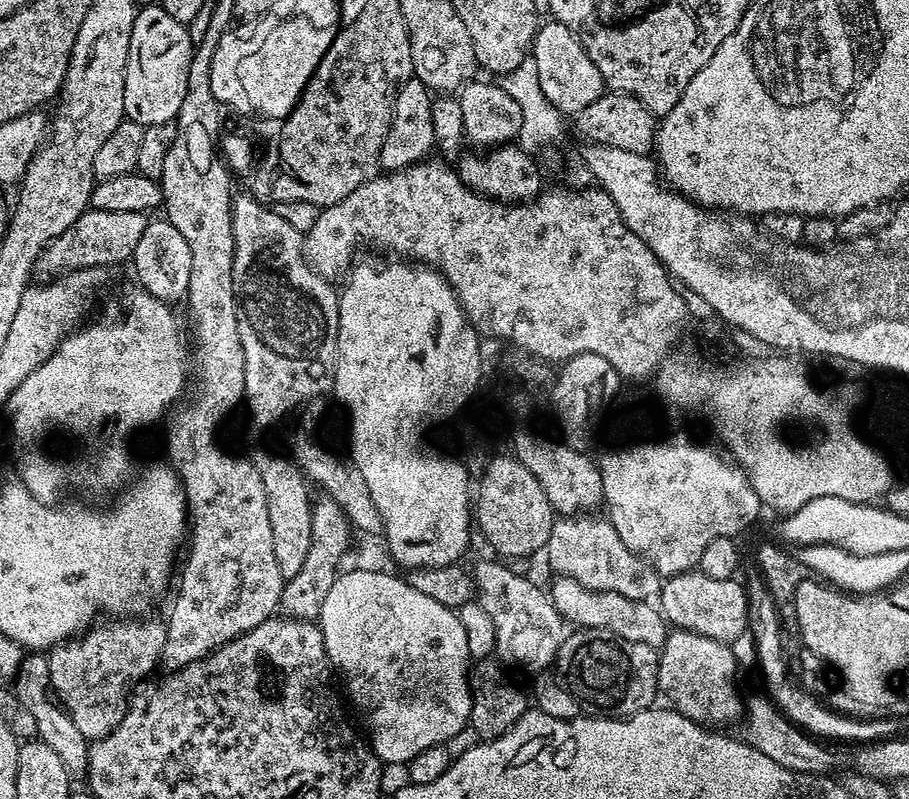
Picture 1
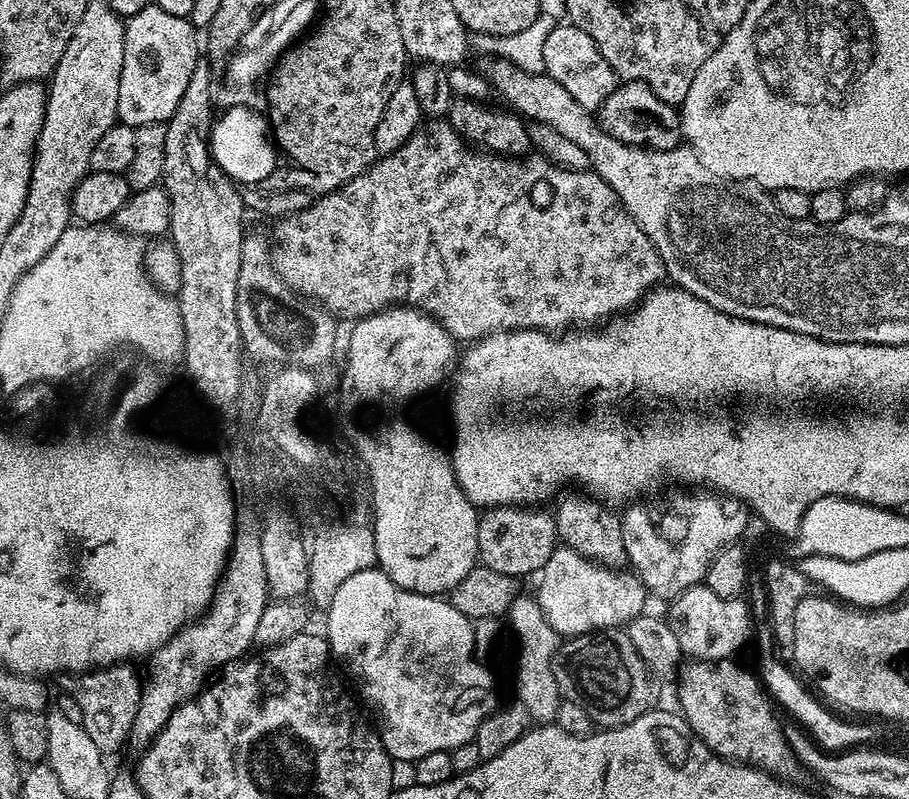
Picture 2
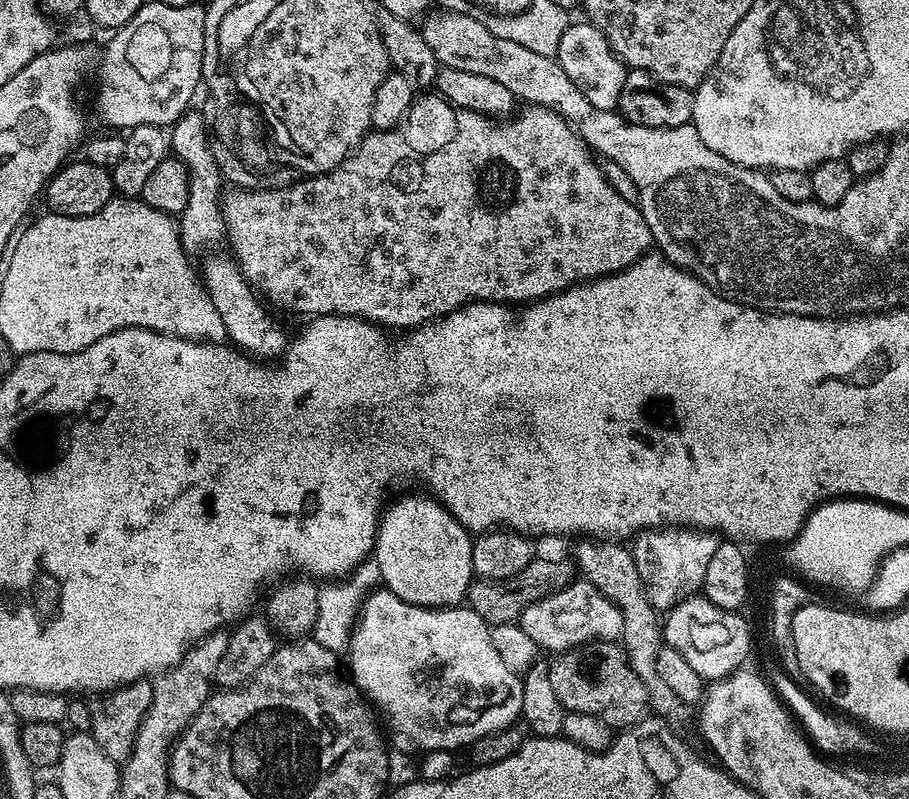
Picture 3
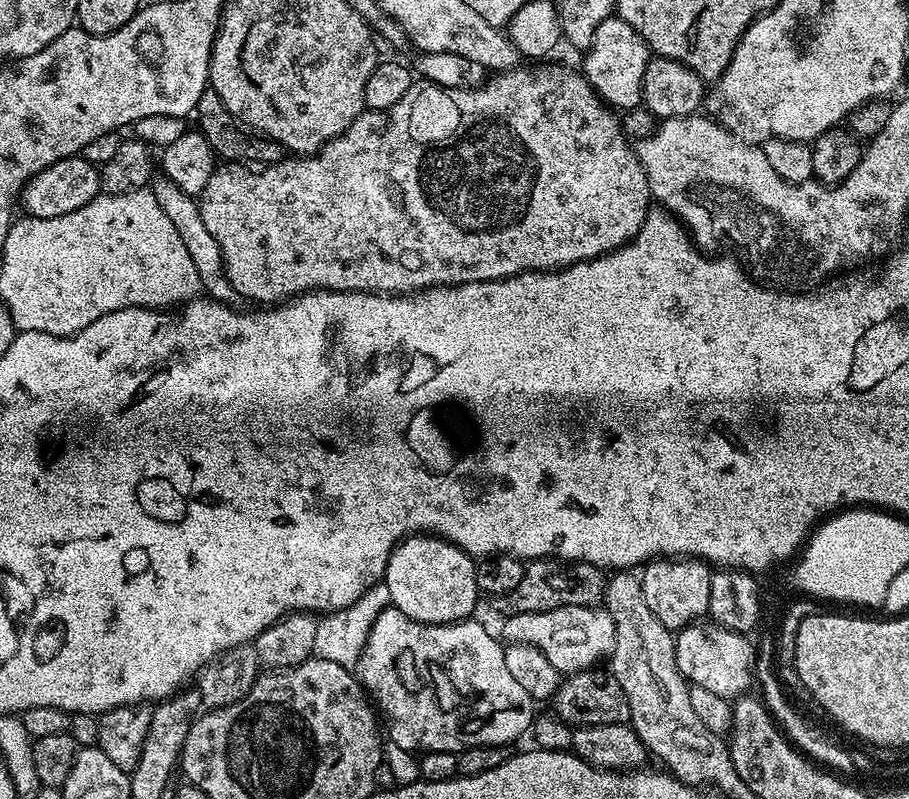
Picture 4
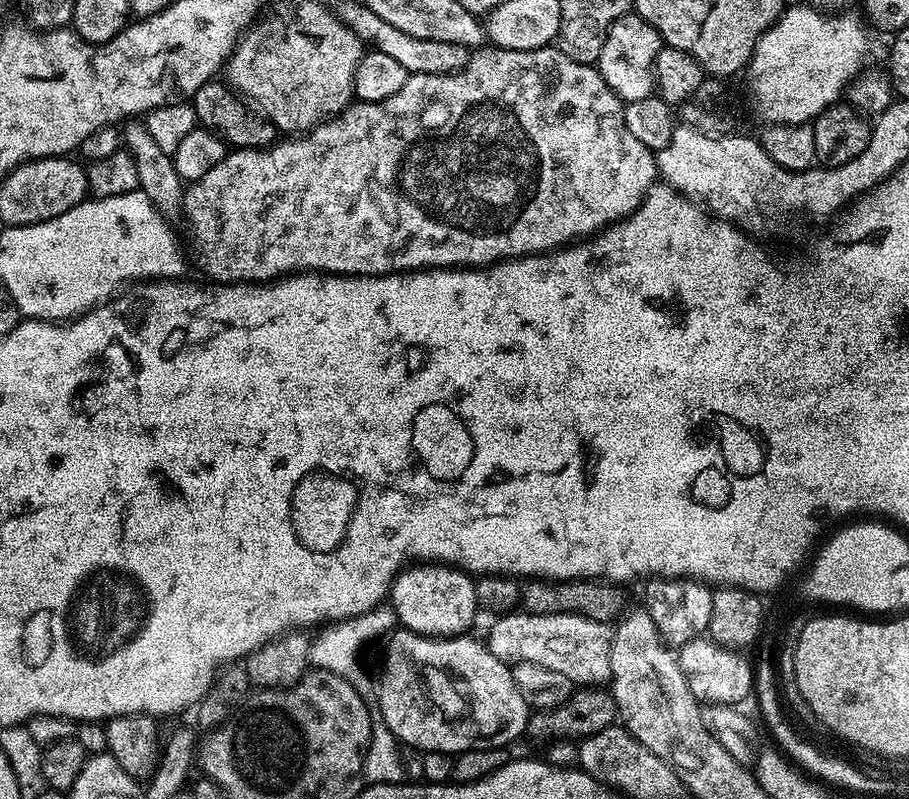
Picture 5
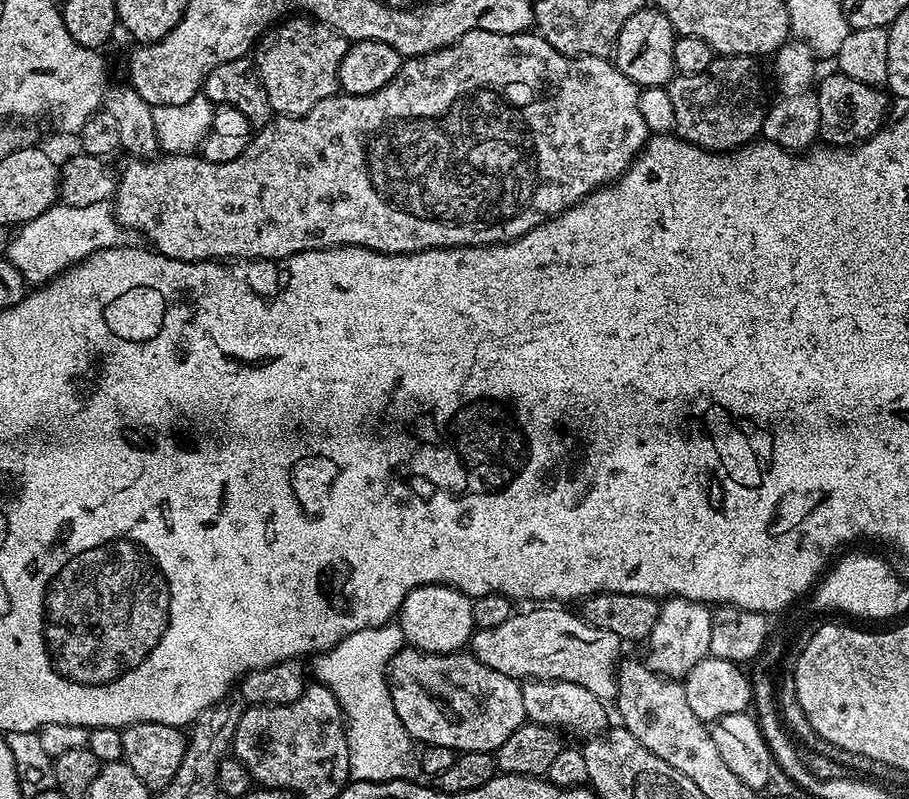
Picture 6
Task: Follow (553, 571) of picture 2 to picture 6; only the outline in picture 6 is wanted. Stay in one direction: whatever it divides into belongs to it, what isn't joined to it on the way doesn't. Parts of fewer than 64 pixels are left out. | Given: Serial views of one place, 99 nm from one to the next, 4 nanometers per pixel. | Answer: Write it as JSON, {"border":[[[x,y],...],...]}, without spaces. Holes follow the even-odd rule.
{"border":[[[532,606],[529,612],[517,611],[502,626],[494,626],[494,630],[476,628],[470,641],[470,654],[482,666],[490,666],[490,670],[498,670],[498,674],[506,674],[511,680],[521,682],[531,680],[561,680],[574,682],[590,690],[603,702],[615,697],[618,683],[618,661],[621,659],[622,641],[618,634],[610,634],[610,630],[598,630],[588,624],[575,611],[567,612],[564,606]]]}

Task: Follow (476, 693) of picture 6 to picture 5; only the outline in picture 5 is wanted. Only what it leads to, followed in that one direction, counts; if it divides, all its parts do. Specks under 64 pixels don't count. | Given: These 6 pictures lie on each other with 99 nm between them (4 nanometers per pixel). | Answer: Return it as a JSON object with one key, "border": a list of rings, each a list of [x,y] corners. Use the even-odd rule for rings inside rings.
{"border":[[[396,630],[387,641],[384,669],[380,672],[379,719],[392,731],[401,745],[409,744],[425,752],[459,754],[471,748],[503,748],[511,740],[525,735],[530,709],[512,677],[512,668],[490,654],[483,639],[471,640],[471,635],[429,638],[416,632]]]}

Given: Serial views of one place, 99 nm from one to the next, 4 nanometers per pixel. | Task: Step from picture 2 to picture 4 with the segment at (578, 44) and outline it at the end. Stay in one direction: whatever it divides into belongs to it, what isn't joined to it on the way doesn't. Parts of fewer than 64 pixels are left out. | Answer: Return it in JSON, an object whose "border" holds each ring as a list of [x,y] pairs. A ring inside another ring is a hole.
{"border":[[[615,14],[609,16],[606,22],[602,22],[602,26],[598,26],[592,45],[586,49],[583,56],[582,75],[605,104],[616,110],[641,107],[642,78],[646,74],[650,49],[626,21]]]}

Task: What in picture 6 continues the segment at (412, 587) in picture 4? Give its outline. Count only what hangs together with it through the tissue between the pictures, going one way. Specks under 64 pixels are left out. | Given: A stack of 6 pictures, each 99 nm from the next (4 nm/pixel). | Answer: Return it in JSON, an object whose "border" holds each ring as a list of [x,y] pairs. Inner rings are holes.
{"border":[[[423,584],[404,600],[398,613],[398,623],[404,635],[405,645],[445,656],[447,652],[459,652],[471,641],[476,623],[472,617],[473,597],[445,584]]]}

